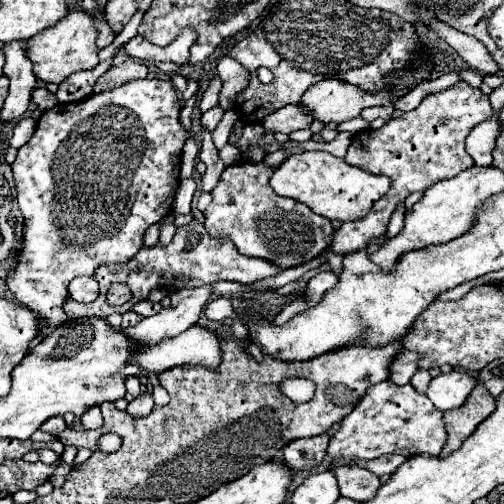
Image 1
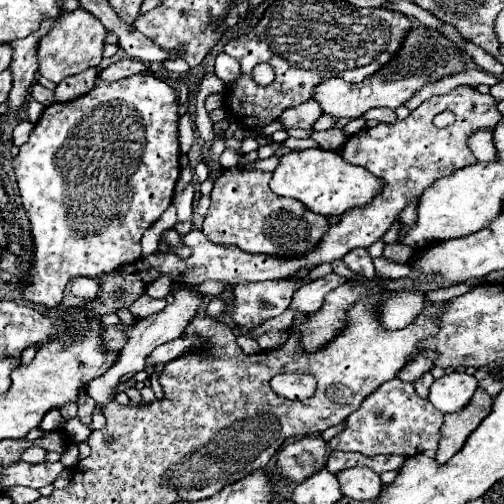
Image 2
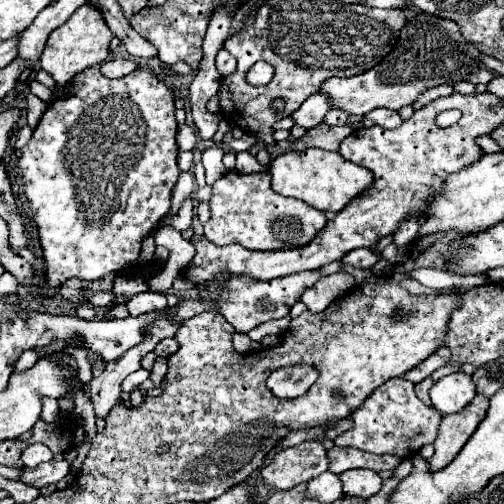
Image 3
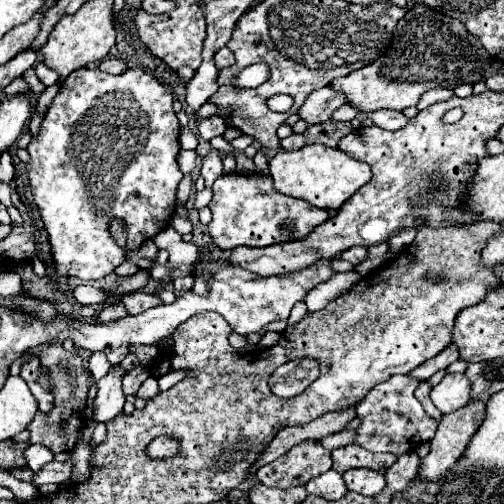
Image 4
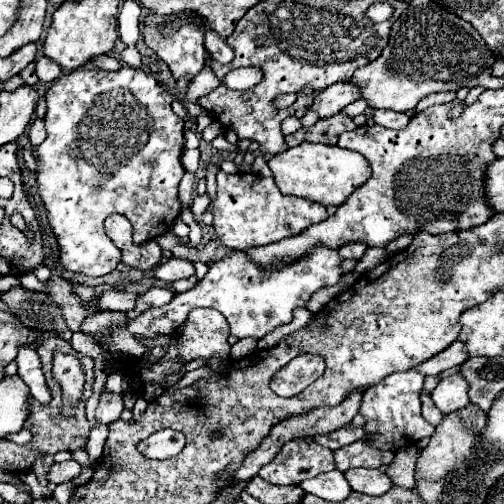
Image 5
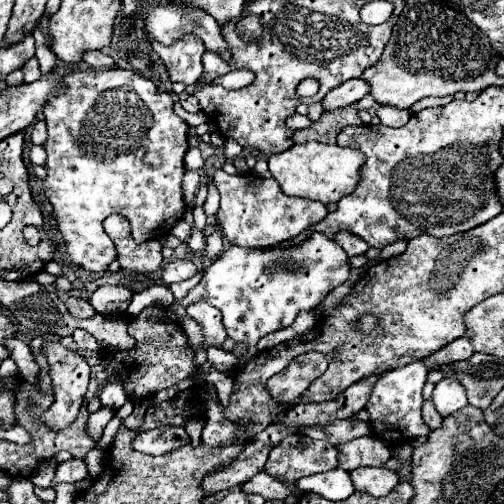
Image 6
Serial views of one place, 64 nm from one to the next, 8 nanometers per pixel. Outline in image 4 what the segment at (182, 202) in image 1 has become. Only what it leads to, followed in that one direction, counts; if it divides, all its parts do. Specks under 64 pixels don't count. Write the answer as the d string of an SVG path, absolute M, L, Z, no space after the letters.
M174 214L172 220L170 220L170 226L172 226L176 232L180 232L180 234L188 234L188 232L192 232L192 222L190 222L188 214L186 214L186 216Z

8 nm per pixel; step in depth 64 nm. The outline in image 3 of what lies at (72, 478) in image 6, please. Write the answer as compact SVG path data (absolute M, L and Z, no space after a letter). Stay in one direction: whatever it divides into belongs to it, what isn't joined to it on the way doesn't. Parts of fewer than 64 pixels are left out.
M50 460L50 462L44 462L36 468L22 468L22 474L20 474L20 482L28 484L28 486L34 486L34 488L42 488L42 486L48 486L48 484L56 484L58 480L66 478L70 472L70 464L66 460Z

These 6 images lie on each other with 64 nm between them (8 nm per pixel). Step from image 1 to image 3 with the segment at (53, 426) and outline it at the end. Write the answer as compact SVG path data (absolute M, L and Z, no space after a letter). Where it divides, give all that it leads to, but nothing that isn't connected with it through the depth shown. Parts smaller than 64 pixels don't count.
M44 400L44 408L42 408L42 420L46 424L52 424L56 422L60 416L60 408L58 408L58 402L56 400Z

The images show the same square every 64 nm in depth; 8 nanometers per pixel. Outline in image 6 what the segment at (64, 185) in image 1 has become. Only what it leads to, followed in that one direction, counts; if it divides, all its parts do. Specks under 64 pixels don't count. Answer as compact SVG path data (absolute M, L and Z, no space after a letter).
M106 68L106 70L86 70L72 72L62 78L62 88L48 96L44 106L48 140L46 150L46 178L44 194L52 204L52 214L56 226L64 236L68 264L84 268L88 272L104 274L114 262L114 242L102 228L102 222L108 214L122 214L132 226L134 240L158 240L170 234L172 226L184 214L184 196L182 196L182 176L184 154L188 150L188 124L178 118L172 110L172 96L160 92L156 84L136 70L124 68Z

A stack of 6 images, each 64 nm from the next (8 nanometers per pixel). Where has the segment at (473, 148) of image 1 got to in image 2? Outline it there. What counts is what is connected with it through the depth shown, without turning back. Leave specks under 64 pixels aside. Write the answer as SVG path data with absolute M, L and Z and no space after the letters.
M482 128L470 134L468 138L468 148L476 156L478 162L494 162L496 160L496 148L492 142L492 130Z

